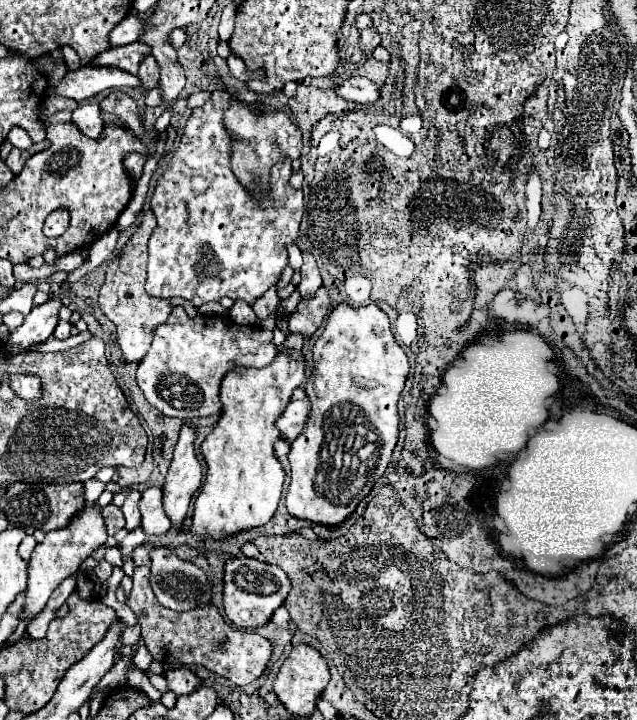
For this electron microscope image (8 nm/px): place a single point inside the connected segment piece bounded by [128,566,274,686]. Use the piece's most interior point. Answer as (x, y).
(202, 637)

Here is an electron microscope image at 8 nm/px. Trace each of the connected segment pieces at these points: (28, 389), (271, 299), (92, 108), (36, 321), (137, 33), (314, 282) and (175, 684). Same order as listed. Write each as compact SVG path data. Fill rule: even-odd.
M12 376L12 388L18 396L22 396L24 400L36 400L42 396L42 390L40 390L40 378L38 376ZM16 380L20 380L16 384Z
M270 288L262 298L256 300L256 304L252 304L252 308L254 308L256 316L258 316L260 320L264 320L264 318L268 318L268 316L272 316L272 314L276 312L278 304L280 304L280 298L278 298L276 290Z
M84 104L74 110L72 122L78 126L78 130L88 138L98 138L102 134L104 122L98 104Z
M50 298L48 302L34 306L32 312L24 318L22 326L16 328L8 342L2 346L2 356L10 358L12 354L28 350L32 344L38 344L52 336L56 324L58 324L58 310L62 306L60 298Z
M130 14L110 32L110 44L112 46L126 46L126 44L138 42L140 36L144 34L144 28L146 28L146 18Z
M302 252L302 256L304 256L304 264L302 264L302 270L300 270L302 280L300 280L300 284L296 286L296 290L300 292L300 296L302 296L304 300L308 300L308 298L312 298L314 292L322 286L322 278L320 278L320 272L318 272L318 268L316 268L314 256L312 256L310 252Z
M176 668L176 670L166 670L164 674L170 690L176 694L176 696L182 696L182 694L190 694L194 690L198 690L202 686L202 678L196 676L192 670L188 668Z

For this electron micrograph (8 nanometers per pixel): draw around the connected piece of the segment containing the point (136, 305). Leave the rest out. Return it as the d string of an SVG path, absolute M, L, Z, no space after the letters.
M152 210L144 212L142 222L136 228L136 232L132 234L132 238L124 244L120 254L110 260L110 264L106 268L104 284L100 288L98 304L100 304L102 312L108 316L108 320L112 320L116 324L118 344L122 348L122 354L124 354L126 362L140 362L146 356L146 352L150 348L150 342L152 342L152 336L154 336L154 328L160 326L162 322L166 322L166 318L170 316L170 310L172 310L168 300L154 298L154 296L146 294L146 290L144 290L148 238L154 230L154 224L156 224L154 212Z

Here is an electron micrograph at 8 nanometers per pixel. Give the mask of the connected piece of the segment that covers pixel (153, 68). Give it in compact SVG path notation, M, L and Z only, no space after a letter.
M152 56L144 58L144 62L140 64L140 70L136 74L140 78L140 88L142 90L150 90L154 86L158 86L158 76L160 76L160 70L158 70L158 64Z

